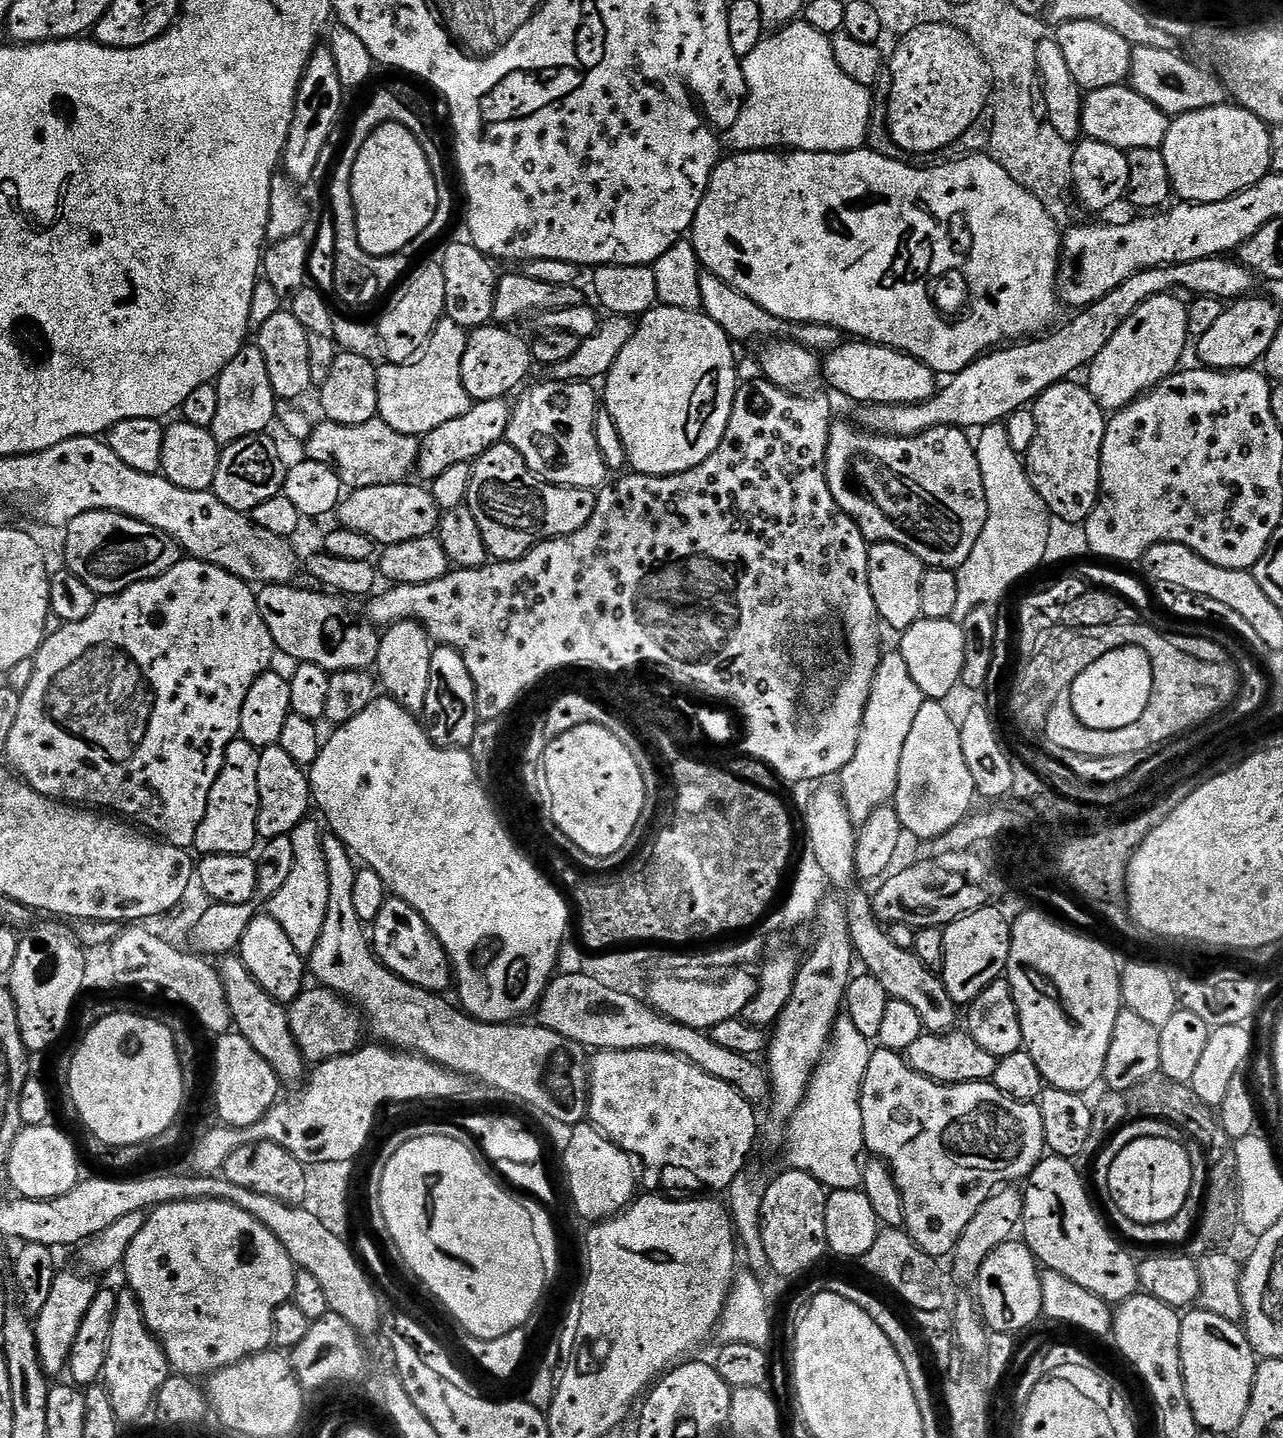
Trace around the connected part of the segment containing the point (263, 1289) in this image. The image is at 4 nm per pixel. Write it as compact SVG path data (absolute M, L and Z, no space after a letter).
M187 1200L151 1209L147 1213L142 1230L138 1230L138 1238L134 1238L134 1242L130 1242L130 1250L126 1250L122 1265L122 1273L124 1272L125 1278L128 1279L127 1287L138 1298L138 1302L142 1306L142 1314L146 1318L146 1326L160 1341L169 1365L179 1375L193 1378L207 1378L213 1372L220 1372L223 1368L229 1368L238 1362L247 1360L250 1356L269 1351L272 1344L274 1310L278 1310L278 1306L291 1301L297 1271L290 1254L286 1254L282 1242L278 1242L278 1238L274 1238L274 1234L270 1234L270 1230L266 1230L266 1226L262 1226L262 1222L250 1218L250 1214L246 1214L246 1210L221 1200Z

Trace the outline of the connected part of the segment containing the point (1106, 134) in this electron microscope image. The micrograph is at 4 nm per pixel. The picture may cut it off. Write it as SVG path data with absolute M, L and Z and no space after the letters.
M1115 84L1102 90L1094 90L1084 97L1082 110L1082 132L1089 140L1106 142L1123 152L1133 152L1136 148L1158 148L1163 146L1170 117L1154 102L1142 98L1131 86Z

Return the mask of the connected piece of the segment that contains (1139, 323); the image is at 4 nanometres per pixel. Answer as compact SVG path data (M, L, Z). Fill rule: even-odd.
M1165 294L1142 302L1142 306L1118 326L1118 334L1102 346L1102 354L1086 369L1086 387L1101 408L1119 410L1133 404L1181 367L1180 359L1190 348L1187 314L1188 306Z

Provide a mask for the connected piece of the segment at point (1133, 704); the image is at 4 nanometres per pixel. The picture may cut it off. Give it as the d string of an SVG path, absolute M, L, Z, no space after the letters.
M1136 648L1114 650L1102 654L1094 666L1087 666L1074 678L1070 685L1070 695L1074 714L1078 714L1078 722L1082 726L1090 726L1090 730L1122 730L1130 726L1130 722L1138 722L1146 710L1152 697L1151 660Z

